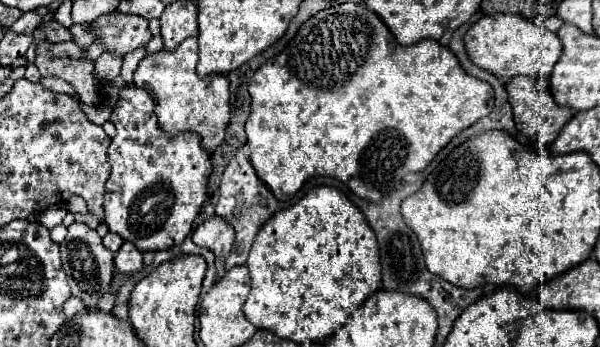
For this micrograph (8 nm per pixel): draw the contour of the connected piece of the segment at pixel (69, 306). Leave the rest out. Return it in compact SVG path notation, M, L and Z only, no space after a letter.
M70 298L70 300L66 302L66 306L64 306L64 314L66 314L68 318L72 318L74 314L80 314L80 312L84 312L84 310L86 310L86 306L82 304L80 298Z

